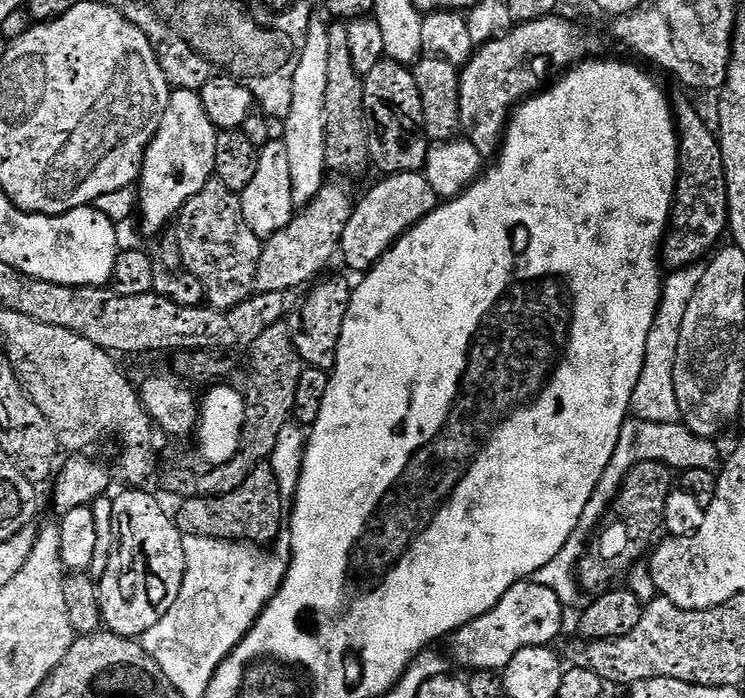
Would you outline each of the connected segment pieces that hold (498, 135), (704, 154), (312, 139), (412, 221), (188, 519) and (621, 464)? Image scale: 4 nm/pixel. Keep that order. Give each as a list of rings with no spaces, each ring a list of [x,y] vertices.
[[[560,14],[517,24],[495,39],[479,45],[468,63],[459,69],[460,128],[474,150],[478,150],[482,158],[495,157],[517,105],[541,91],[542,86],[557,74],[563,74],[589,59],[595,53],[592,52],[595,48],[594,37],[587,36],[582,29],[563,20]]]
[[[676,108],[674,121],[678,133],[680,170],[676,174],[672,213],[662,241],[662,264],[668,270],[686,268],[703,261],[721,243],[720,235],[725,235],[728,226],[726,182],[714,147],[718,140],[715,131],[709,125],[707,128],[703,118],[692,108]]]
[[[313,19],[302,43],[305,45],[291,71],[289,84],[288,112],[283,119],[284,130],[280,142],[284,145],[287,156],[287,168],[291,184],[291,202],[300,208],[309,203],[324,185],[326,169],[325,128],[323,119],[323,100],[326,92],[326,72],[328,66],[329,42],[325,22]]]
[[[400,172],[397,176],[384,176],[365,194],[359,197],[358,203],[352,211],[352,217],[346,223],[345,232],[339,236],[339,255],[354,271],[364,274],[371,269],[376,261],[388,253],[388,249],[400,239],[404,233],[410,231],[419,220],[425,220],[438,207],[438,197],[434,190],[430,190],[430,182],[426,182],[423,172]]]
[[[268,462],[259,463],[236,490],[214,497],[190,497],[179,501],[180,509],[174,512],[176,528],[184,536],[245,541],[257,546],[267,546],[276,535],[281,535],[282,528],[276,525],[276,504],[279,503],[275,477]]]
[[[635,418],[625,421],[610,462],[592,497],[586,502],[584,513],[580,515],[579,530],[573,532],[559,554],[546,566],[542,566],[540,572],[536,573],[535,583],[554,590],[554,594],[558,594],[561,604],[571,606],[576,600],[576,588],[578,589],[578,576],[575,570],[585,551],[585,549],[583,550],[584,536],[582,532],[588,532],[592,527],[595,529],[601,523],[602,517],[609,511],[612,501],[616,499],[616,494],[620,491],[620,483],[626,478],[629,470],[642,461],[658,461],[670,470],[678,468],[677,471],[685,472],[690,469],[704,469],[714,474],[720,470],[724,460],[715,444],[716,442],[711,439],[693,435],[682,422],[652,423]]]

